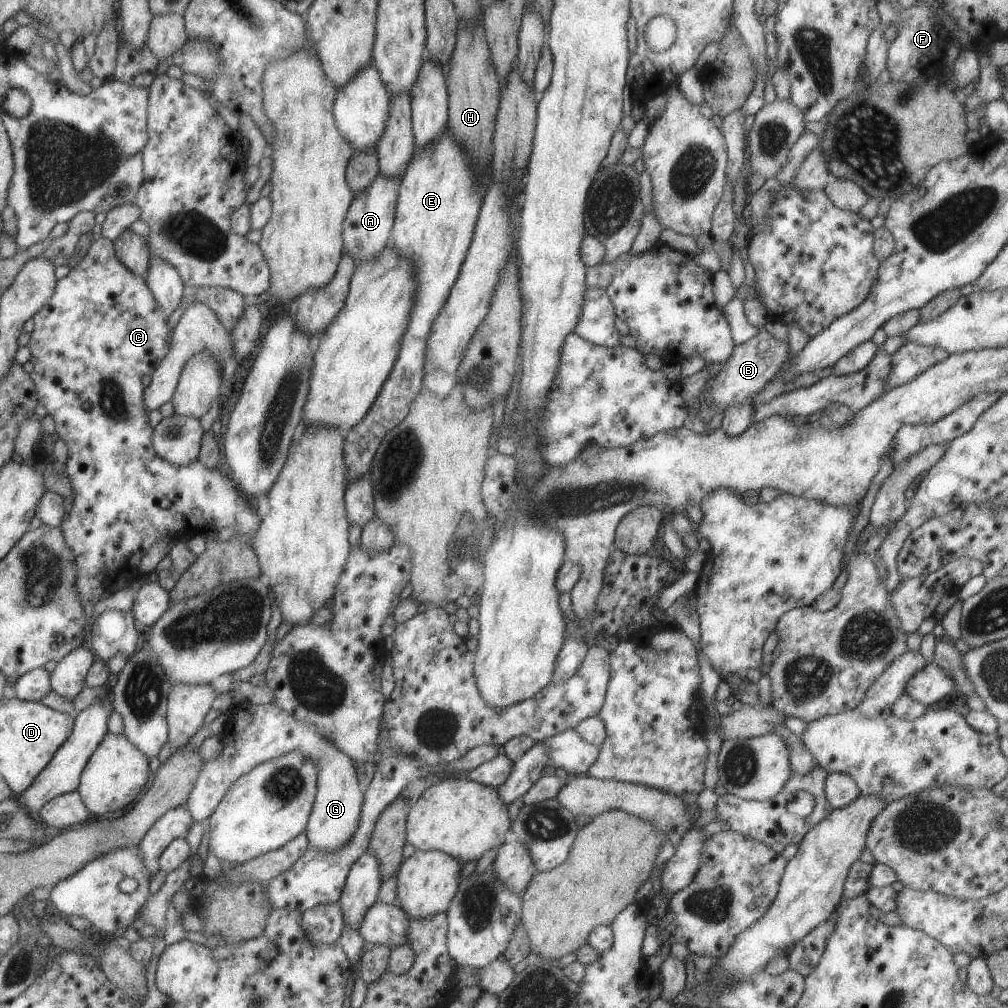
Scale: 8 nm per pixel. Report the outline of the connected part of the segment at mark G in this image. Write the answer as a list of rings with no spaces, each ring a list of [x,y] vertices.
[[[236,703],[227,717],[219,734],[223,748],[211,760],[205,761],[185,803],[191,818],[202,821],[211,816],[235,779],[254,766],[271,758],[279,758],[285,752],[299,750],[317,768],[316,794],[304,830],[308,846],[315,846],[323,852],[333,852],[347,844],[359,824],[363,800],[351,758],[337,750],[329,740],[321,738],[313,724],[297,722],[291,714],[279,710],[271,703],[262,705]]]

